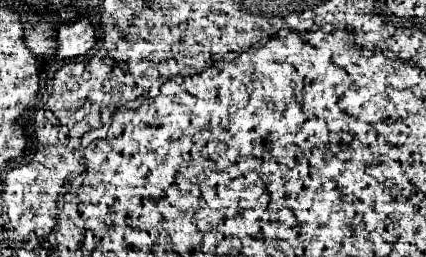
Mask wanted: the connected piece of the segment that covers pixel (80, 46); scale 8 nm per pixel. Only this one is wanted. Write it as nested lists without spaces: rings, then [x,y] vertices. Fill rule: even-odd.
[[[78,18],[56,28],[56,60],[82,56],[94,46],[94,28],[88,18]]]

